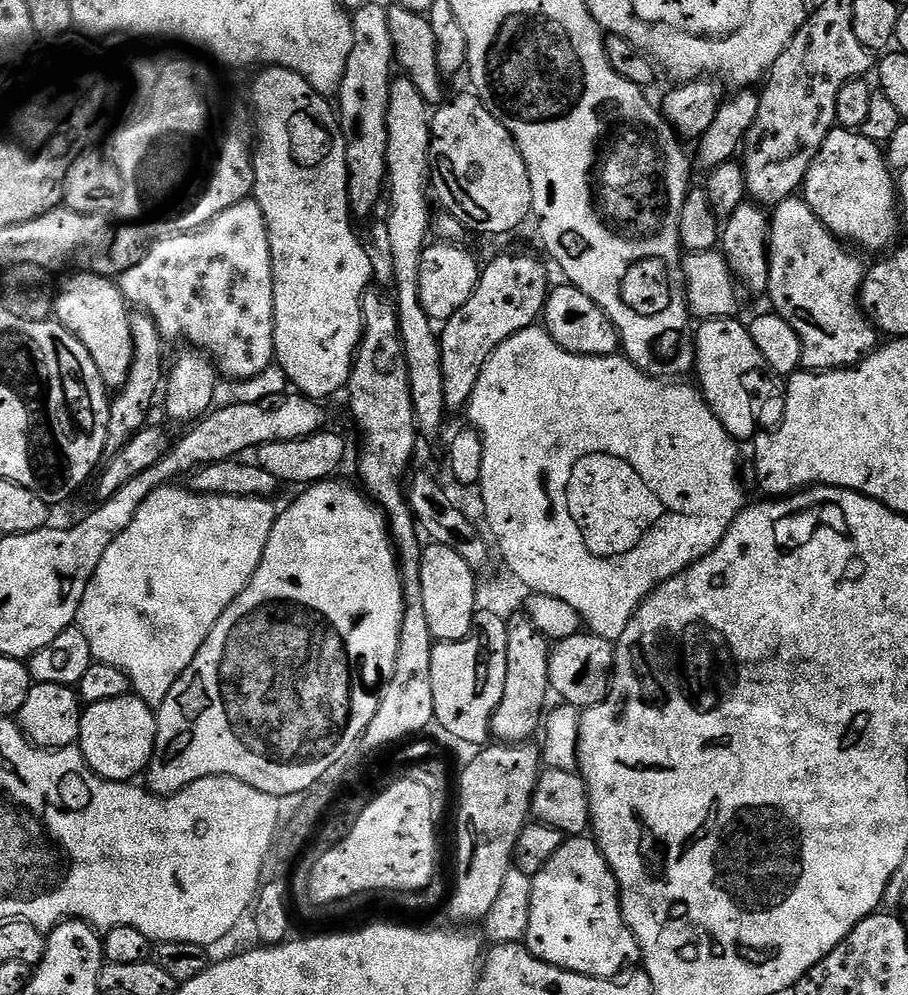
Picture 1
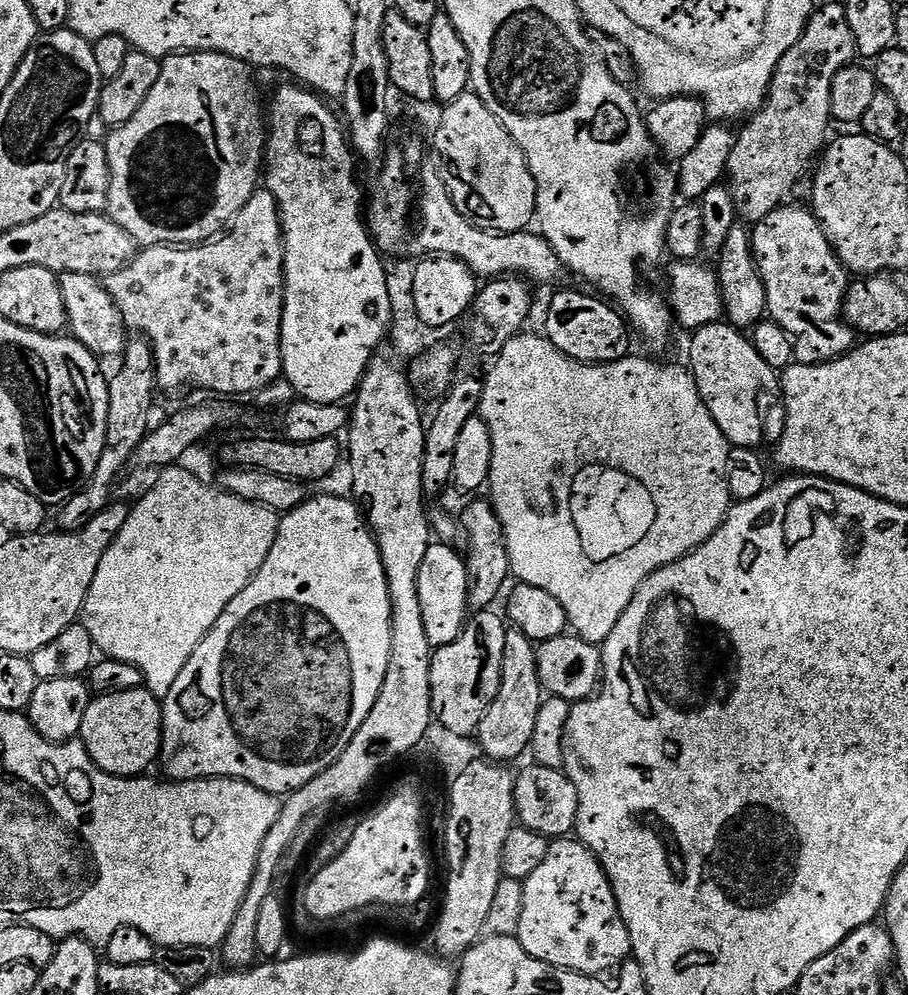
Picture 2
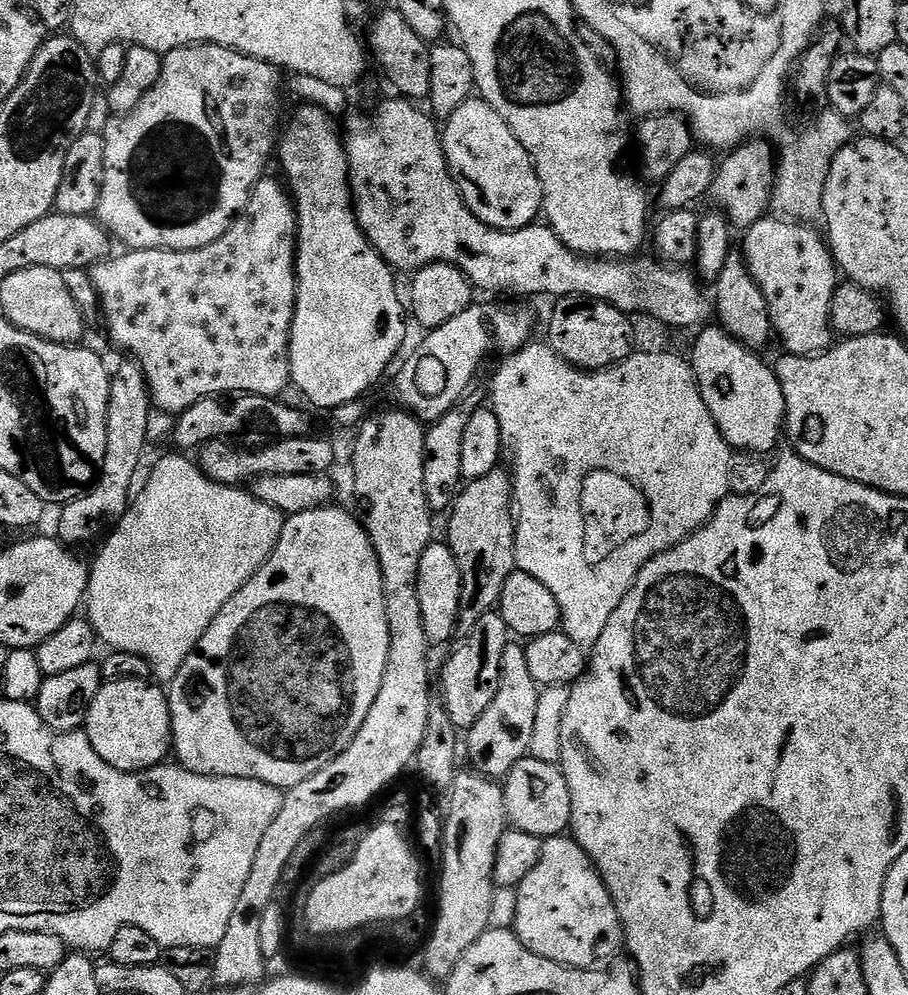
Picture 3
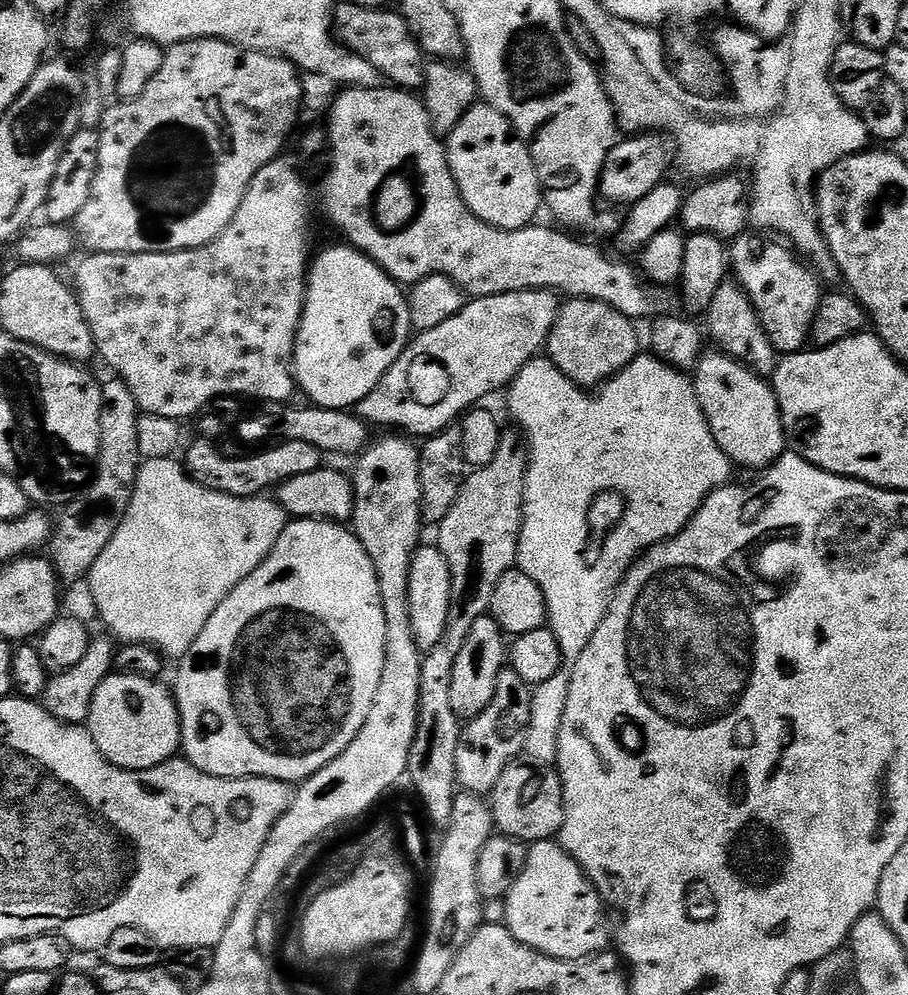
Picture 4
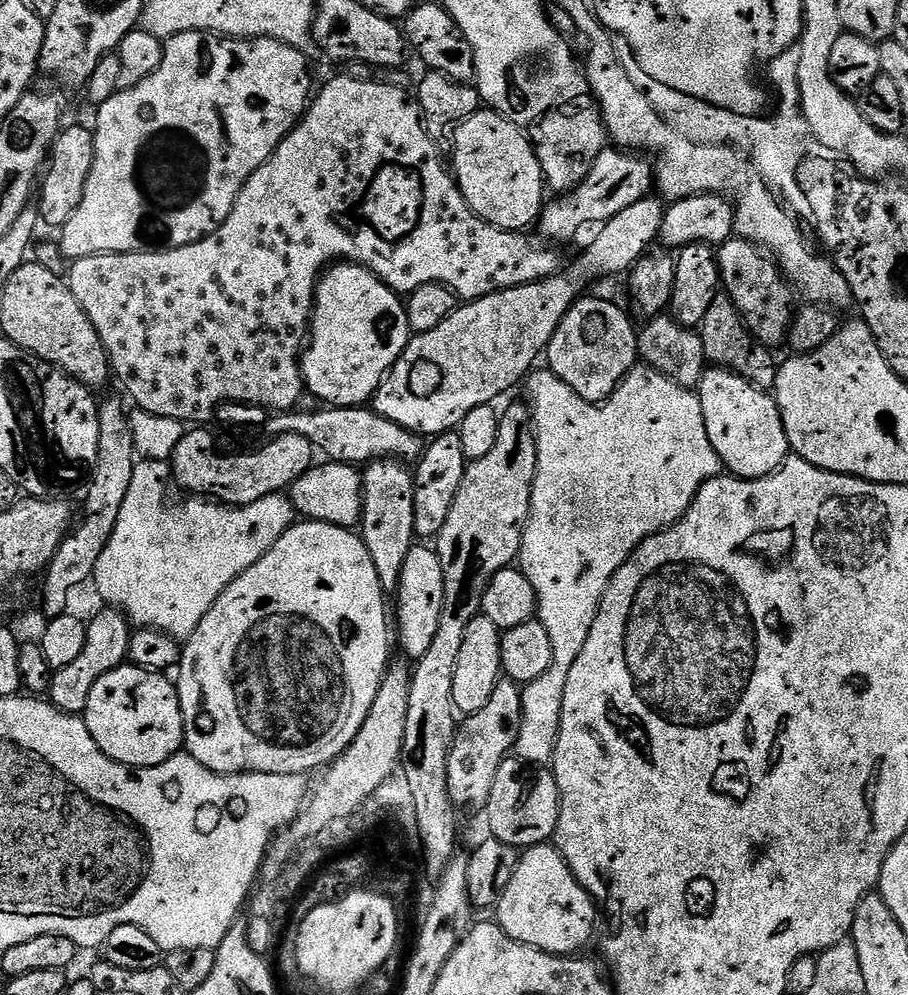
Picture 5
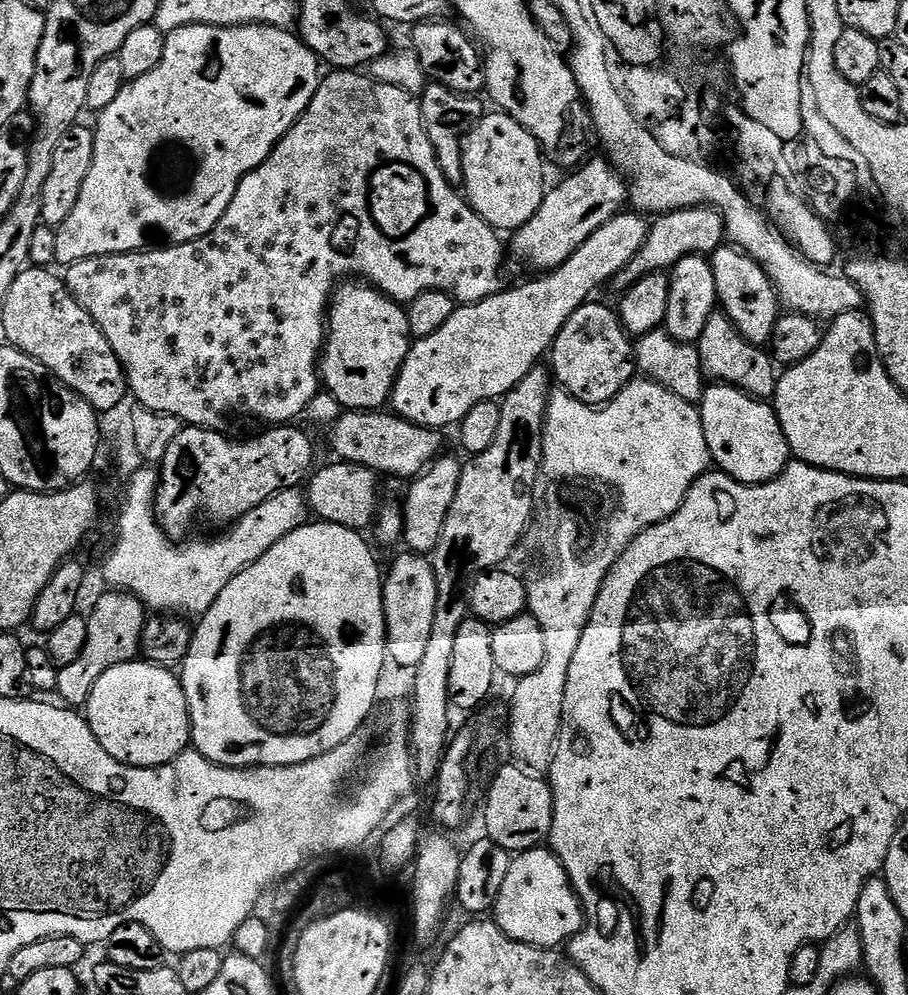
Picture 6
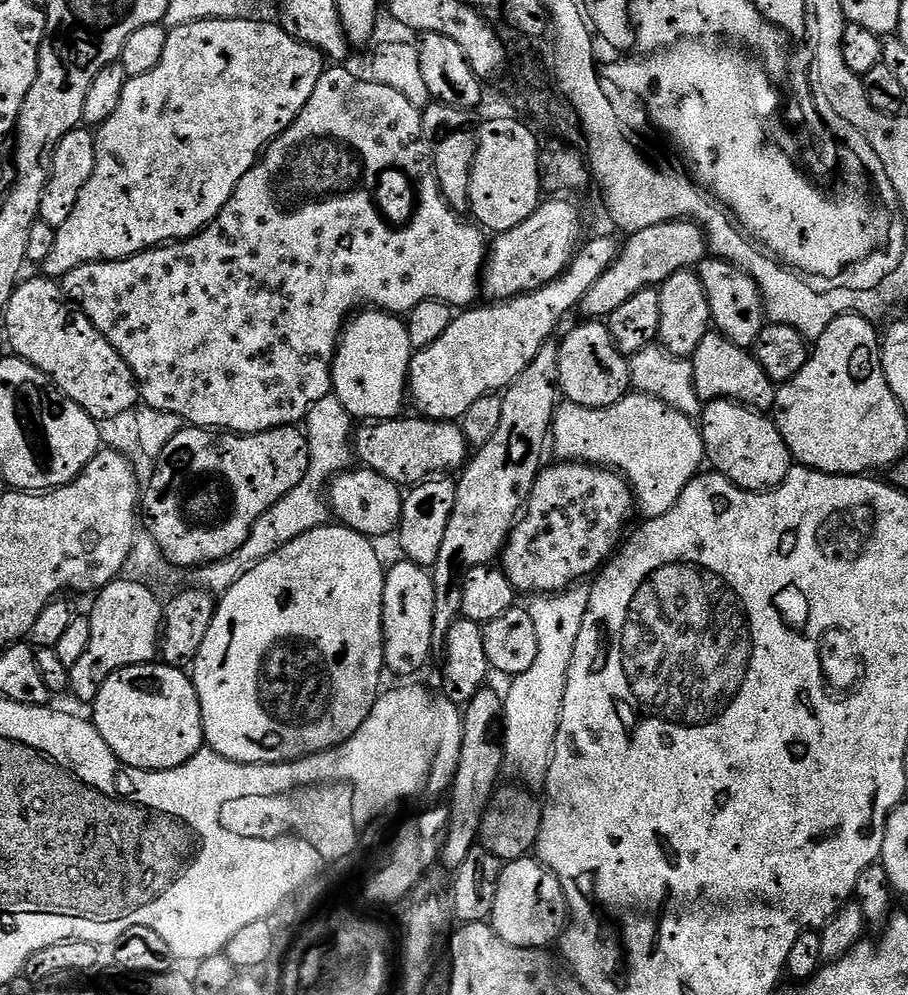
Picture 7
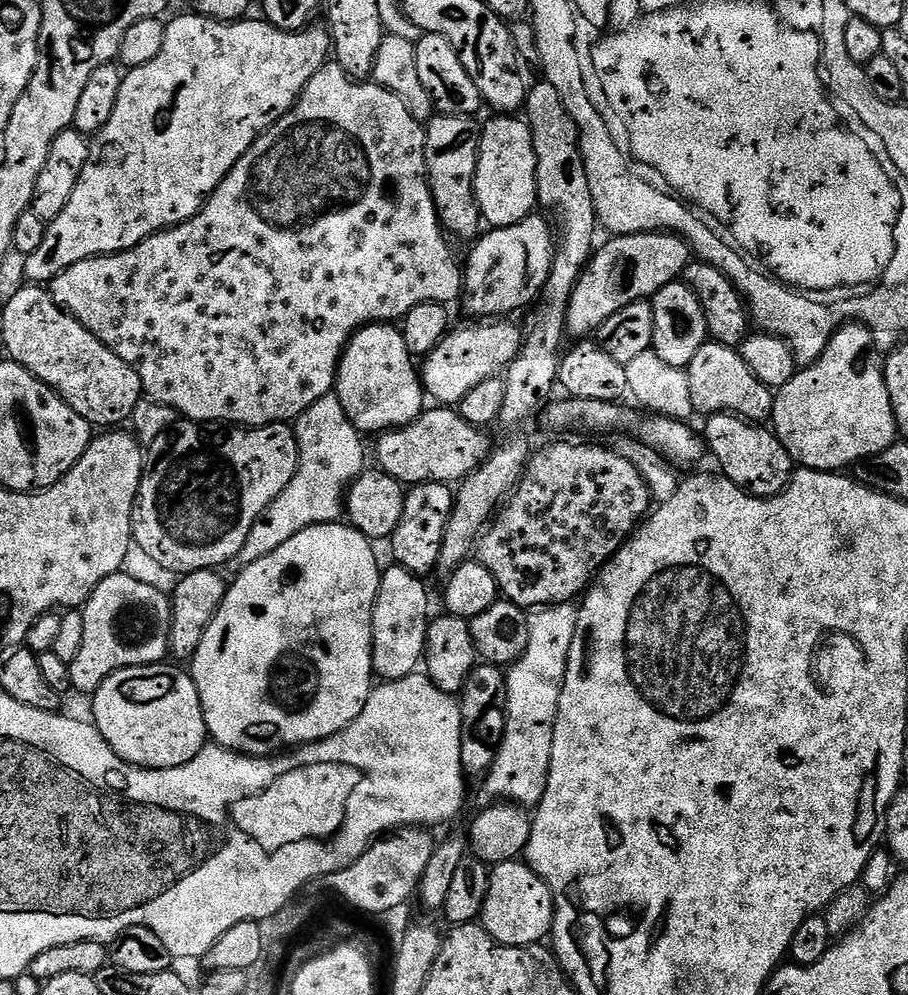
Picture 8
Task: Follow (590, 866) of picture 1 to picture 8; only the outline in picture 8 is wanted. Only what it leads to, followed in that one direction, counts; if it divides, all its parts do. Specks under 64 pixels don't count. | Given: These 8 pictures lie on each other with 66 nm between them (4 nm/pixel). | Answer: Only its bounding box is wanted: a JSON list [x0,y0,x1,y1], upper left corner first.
[480,859,554,948]

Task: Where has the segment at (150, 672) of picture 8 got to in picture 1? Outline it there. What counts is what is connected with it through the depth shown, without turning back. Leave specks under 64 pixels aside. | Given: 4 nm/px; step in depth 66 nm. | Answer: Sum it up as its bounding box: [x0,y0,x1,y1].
[78,694,156,782]

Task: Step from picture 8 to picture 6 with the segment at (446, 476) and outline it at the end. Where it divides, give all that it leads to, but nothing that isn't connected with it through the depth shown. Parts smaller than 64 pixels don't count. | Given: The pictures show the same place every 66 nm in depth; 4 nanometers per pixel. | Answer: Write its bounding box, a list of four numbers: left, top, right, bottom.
[330,410,441,482]

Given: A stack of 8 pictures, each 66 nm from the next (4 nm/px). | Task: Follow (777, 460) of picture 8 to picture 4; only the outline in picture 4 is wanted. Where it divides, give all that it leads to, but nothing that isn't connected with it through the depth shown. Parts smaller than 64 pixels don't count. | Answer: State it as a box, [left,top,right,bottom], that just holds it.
[694,350,786,470]

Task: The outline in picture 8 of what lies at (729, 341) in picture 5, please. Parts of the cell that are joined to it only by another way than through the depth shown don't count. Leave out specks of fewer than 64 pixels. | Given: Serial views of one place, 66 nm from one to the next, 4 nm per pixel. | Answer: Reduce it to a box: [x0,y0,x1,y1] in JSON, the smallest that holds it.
[686,342,776,422]

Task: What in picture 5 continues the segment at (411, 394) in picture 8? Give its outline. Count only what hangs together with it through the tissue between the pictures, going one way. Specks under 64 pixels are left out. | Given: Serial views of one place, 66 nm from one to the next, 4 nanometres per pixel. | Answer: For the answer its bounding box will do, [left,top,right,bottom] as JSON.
[302,263,409,406]

